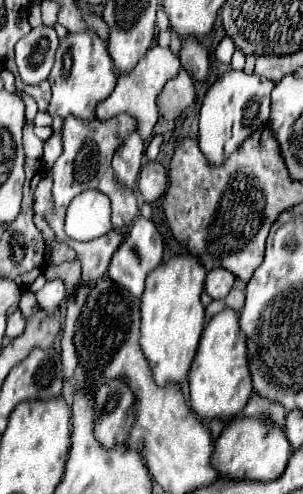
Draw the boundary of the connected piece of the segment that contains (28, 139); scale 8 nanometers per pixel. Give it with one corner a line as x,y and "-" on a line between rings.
26,124
26,128
24,128
24,152
26,152
28,160
36,160
42,156
42,142
36,140
32,130
34,130
34,126

